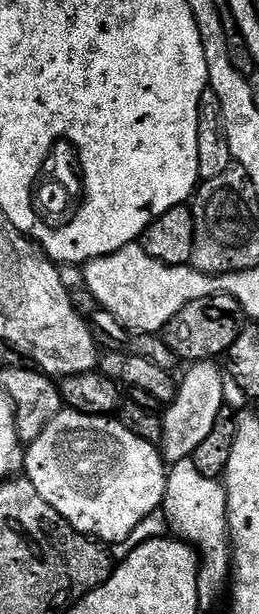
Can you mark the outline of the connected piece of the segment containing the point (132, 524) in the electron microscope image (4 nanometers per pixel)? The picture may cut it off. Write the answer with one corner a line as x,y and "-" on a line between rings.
63,408
43,428
37,440
28,443
23,454
23,474
35,484
35,492
39,492
39,496
43,496
43,500
47,500
47,504
51,504
51,508
55,508
55,512
78,532
106,544
122,544
134,537
136,528
147,516
161,510
167,463
154,443
139,440
135,432
127,432
120,420

